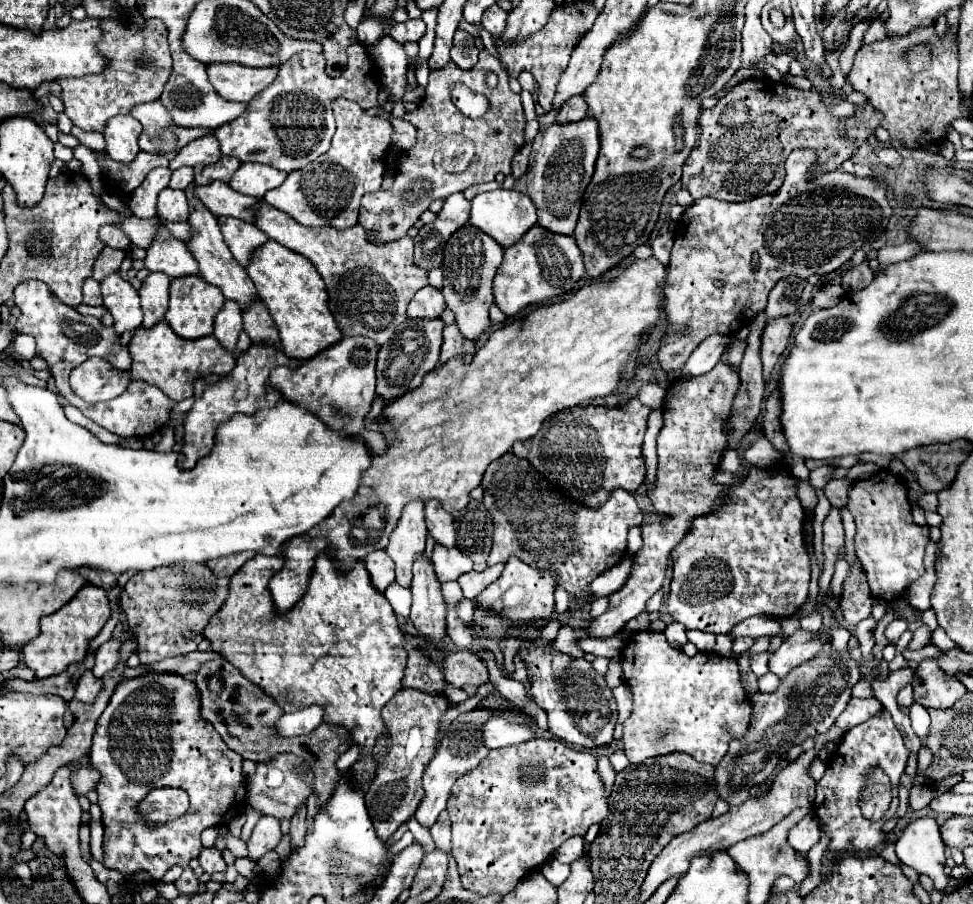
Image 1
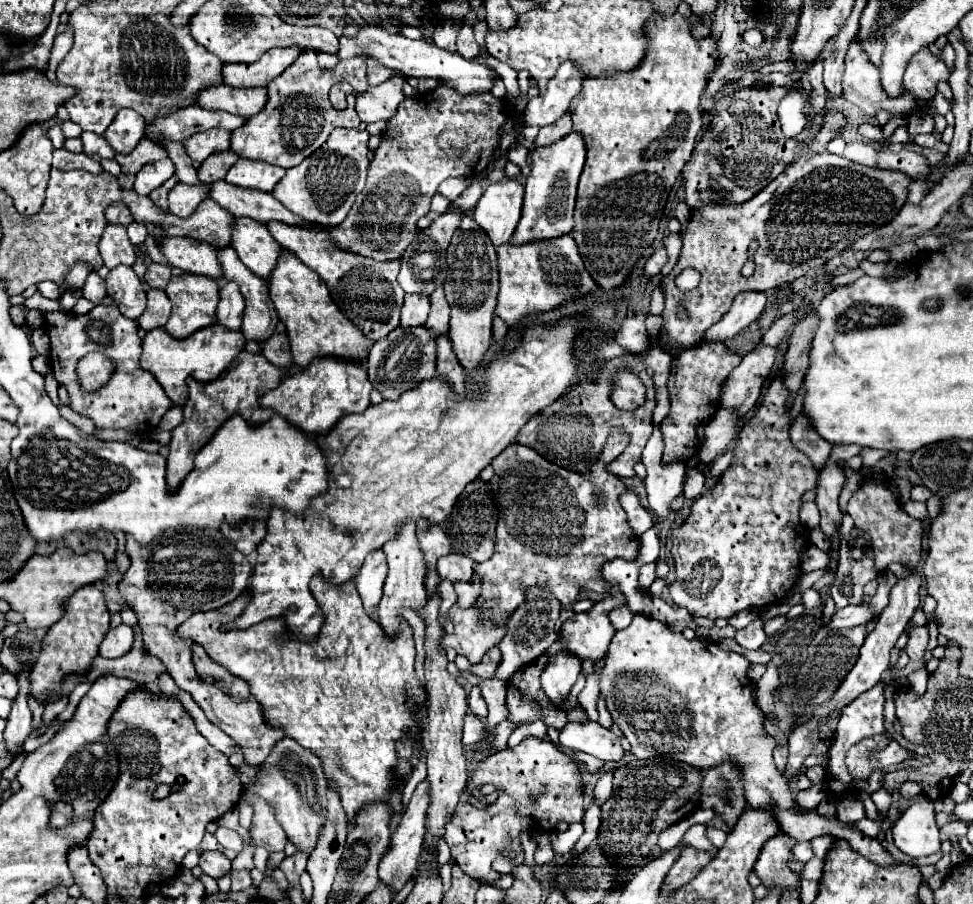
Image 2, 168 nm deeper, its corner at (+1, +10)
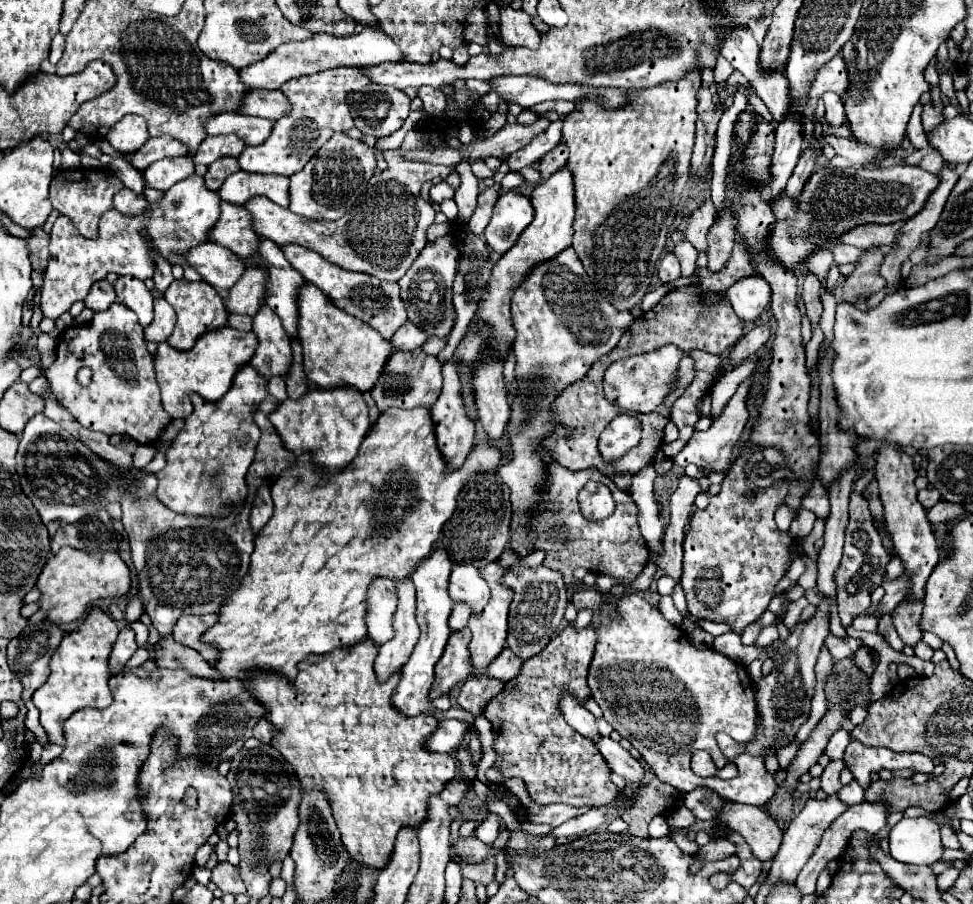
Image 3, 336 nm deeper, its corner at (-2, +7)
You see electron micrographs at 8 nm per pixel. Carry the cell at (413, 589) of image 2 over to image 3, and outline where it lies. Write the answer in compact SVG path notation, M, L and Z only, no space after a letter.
M401 579L395 583L397 583L397 595L399 595L397 613L393 617L395 637L379 647L379 655L375 659L375 673L377 673L377 681L381 683L385 683L391 677L391 673L403 669L419 639L419 625L415 619L413 581Z

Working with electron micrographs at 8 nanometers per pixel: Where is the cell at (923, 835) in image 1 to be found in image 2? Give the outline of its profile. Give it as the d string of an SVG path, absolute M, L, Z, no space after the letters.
M912 804L892 828L894 844L900 852L918 858L932 856L940 850L940 834L934 822L934 804Z

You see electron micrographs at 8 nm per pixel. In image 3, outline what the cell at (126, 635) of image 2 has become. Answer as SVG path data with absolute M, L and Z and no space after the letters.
M125 627L121 629L119 637L117 637L117 643L111 651L111 659L109 659L109 667L113 673L125 669L125 663L131 659L131 655L137 651L137 643L135 643L135 633Z

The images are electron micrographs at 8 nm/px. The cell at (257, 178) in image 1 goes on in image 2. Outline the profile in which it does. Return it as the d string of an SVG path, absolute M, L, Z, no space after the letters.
M240 158L226 174L226 182L234 186L244 186L244 188L256 188L264 192L272 192L276 182L284 176L286 170L280 166L272 166L266 162L246 162Z

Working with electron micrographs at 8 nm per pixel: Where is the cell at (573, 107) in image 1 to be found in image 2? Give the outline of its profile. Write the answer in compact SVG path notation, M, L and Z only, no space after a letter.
M566 112L562 118L558 118L558 122L540 128L540 134L536 136L534 142L538 146L544 146L544 144L550 144L550 142L566 136L570 130L572 130L572 118L570 118L570 112Z

